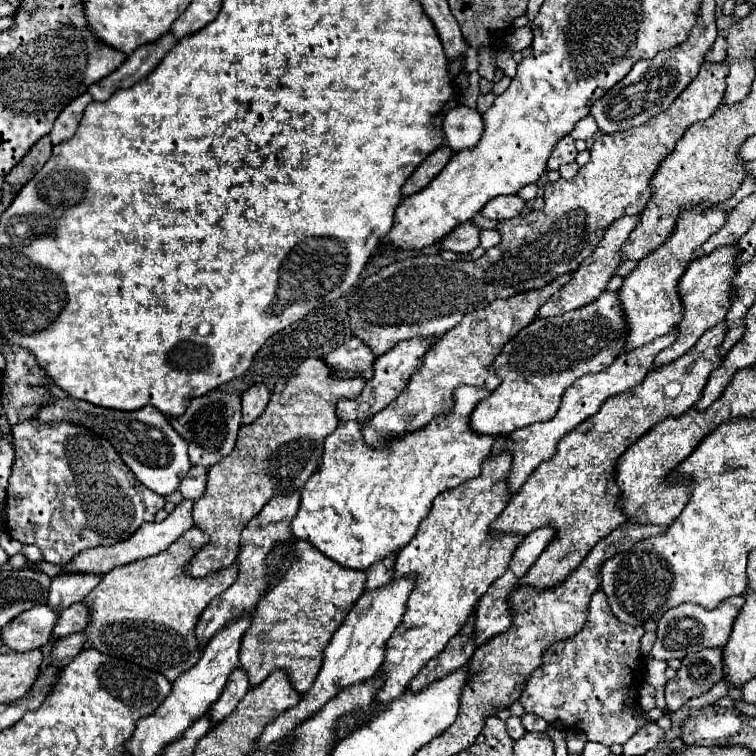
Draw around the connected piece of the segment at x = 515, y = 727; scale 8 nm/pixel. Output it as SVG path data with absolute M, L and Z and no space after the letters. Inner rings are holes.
M510 716L510 718L506 720L506 730L508 730L508 734L510 734L510 738L512 738L512 740L518 740L518 738L526 732L518 716Z

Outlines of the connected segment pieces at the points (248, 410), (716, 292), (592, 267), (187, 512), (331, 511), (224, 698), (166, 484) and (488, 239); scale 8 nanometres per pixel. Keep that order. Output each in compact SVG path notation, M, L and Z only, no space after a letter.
M256 384L248 388L242 396L242 424L254 422L266 408L266 402L270 398L270 388L266 384Z
M722 246L722 248L716 248L712 254L692 260L688 264L686 272L682 274L682 278L678 280L678 286L676 286L678 296L682 300L682 322L678 324L678 340L656 356L654 370L664 364L670 364L672 360L686 354L706 330L714 328L716 324L720 324L724 320L724 316L730 308L730 302L732 302L730 280L732 280L732 272L734 272L734 254L736 254L736 246Z
M622 216L620 220L616 220L616 224L608 226L608 232L604 232L598 248L592 252L592 256L588 260L584 260L584 264L572 274L572 280L568 284L564 284L540 310L538 310L538 316L536 318L550 318L550 316L558 316L558 314L564 314L568 310L576 310L576 308L582 308L584 304L590 304L592 300L596 300L608 280L614 276L616 272L616 266L622 262L620 258L620 246L624 244L624 240L628 238L628 234L632 232L632 228L636 226L638 222L638 216Z
M182 500L174 512L164 520L164 522L148 522L142 524L134 536L130 536L128 540L122 540L120 544L112 544L112 546L96 546L96 548L88 548L80 554L76 554L68 564L62 566L60 574L106 574L116 566L124 566L128 562L140 560L140 558L148 558L152 554L158 554L162 550L166 550L172 542L178 540L180 534L184 534L186 530L190 530L194 526L192 522L192 500Z
M460 386L454 392L454 408L448 416L432 420L420 432L402 436L382 450L374 450L364 444L358 422L338 424L338 428L324 440L320 472L316 472L302 488L300 510L290 524L292 536L310 542L324 556L352 570L368 570L372 564L382 562L390 554L400 552L416 536L420 522L428 516L432 502L438 494L456 488L468 478L476 478L480 474L480 466L484 458L490 454L494 436L480 436L476 432L470 432L468 418L474 406L488 394L488 390Z
M234 668L228 682L226 682L226 686L224 686L224 692L220 694L220 698L208 710L210 724L212 726L220 724L238 706L238 702L244 698L248 688L250 688L248 676L240 668Z
M52 398L38 408L34 418L40 424L48 424L48 426L60 424L60 422L78 424L78 426L84 426L90 430L94 430L94 426L96 426L100 436L108 438L108 442L120 454L124 464L134 472L134 476L146 488L162 494L162 496L178 490L180 480L190 470L186 442L176 434L176 430L170 426L168 418L152 406L144 406L134 412L122 412L122 410L94 406L90 402L76 400L76 398Z
M480 230L480 246L482 248L492 248L500 242L500 236L494 232L494 230Z

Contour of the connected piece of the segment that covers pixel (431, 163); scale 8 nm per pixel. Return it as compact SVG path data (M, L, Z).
M448 146L436 148L436 150L412 172L412 176L406 180L406 184L402 186L402 196L406 198L406 196L412 196L412 194L420 192L422 188L426 188L428 182L448 164L450 156L452 156L452 150L450 150Z

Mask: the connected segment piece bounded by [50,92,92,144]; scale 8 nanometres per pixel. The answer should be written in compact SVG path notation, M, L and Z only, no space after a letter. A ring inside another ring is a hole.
M84 92L82 96L78 96L74 102L70 102L64 112L60 112L60 116L56 118L56 124L50 132L50 138L52 138L52 144L60 144L68 138L74 136L76 132L76 126L78 126L78 120L82 118L82 112L84 108L92 102L92 96L88 92Z

